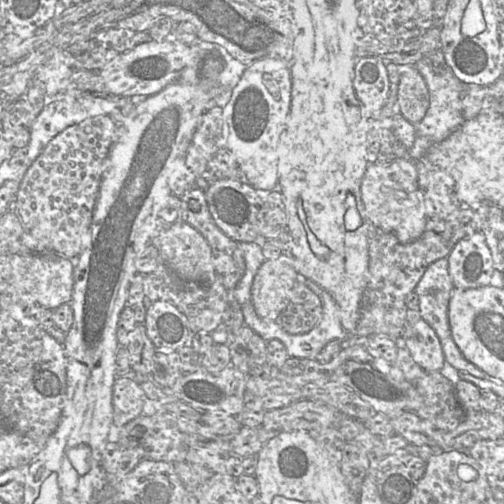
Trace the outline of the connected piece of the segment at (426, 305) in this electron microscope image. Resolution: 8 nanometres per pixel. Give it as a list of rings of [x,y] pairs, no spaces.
[[[438,261],[431,264],[423,274],[423,277],[419,284],[417,285],[415,292],[419,298],[419,313],[420,316],[434,329],[436,332],[444,353],[445,361],[447,364],[454,367],[460,372],[465,372],[471,374],[480,379],[488,379],[491,377],[486,374],[484,371],[477,368],[471,362],[469,362],[464,355],[461,353],[460,349],[457,347],[456,343],[453,340],[450,324],[449,324],[449,315],[448,308],[451,298],[451,294],[455,286],[453,279],[449,279],[448,276],[448,267],[446,261]]]

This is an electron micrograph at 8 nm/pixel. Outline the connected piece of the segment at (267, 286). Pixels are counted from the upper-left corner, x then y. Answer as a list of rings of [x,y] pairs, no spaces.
[[[281,254],[274,259],[265,259],[253,279],[251,300],[260,317],[278,321],[290,334],[307,333],[320,321],[322,301],[307,285],[307,279],[301,274],[300,262],[293,254]]]

